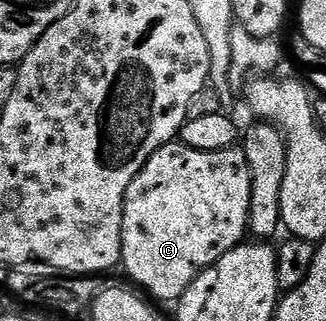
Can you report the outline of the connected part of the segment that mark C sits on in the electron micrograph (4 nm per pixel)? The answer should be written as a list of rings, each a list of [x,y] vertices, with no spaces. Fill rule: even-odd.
[[[181,141],[164,145],[136,173],[132,185],[128,185],[122,214],[121,270],[126,270],[151,300],[173,304],[182,298],[200,273],[216,265],[224,253],[247,238],[251,197],[248,157],[237,146],[223,151],[201,151],[185,147]]]

